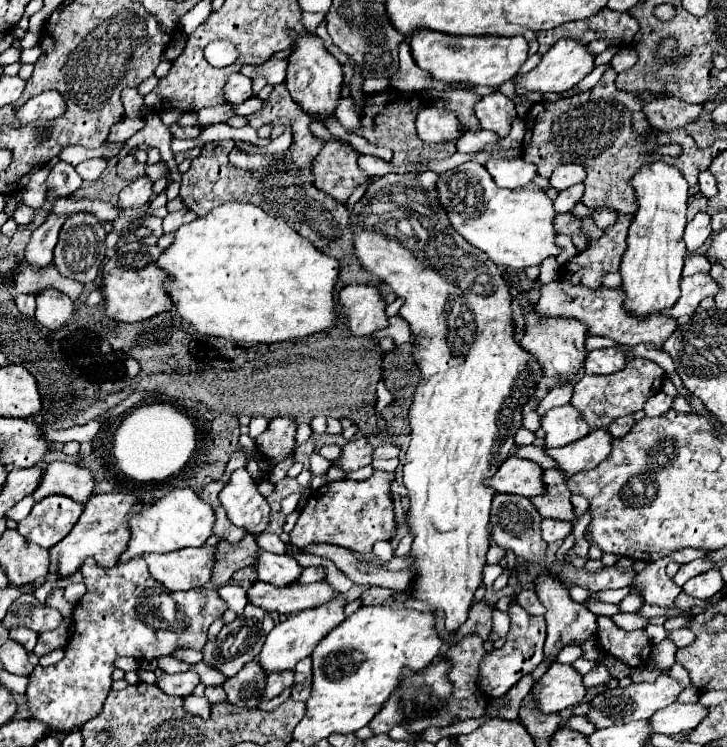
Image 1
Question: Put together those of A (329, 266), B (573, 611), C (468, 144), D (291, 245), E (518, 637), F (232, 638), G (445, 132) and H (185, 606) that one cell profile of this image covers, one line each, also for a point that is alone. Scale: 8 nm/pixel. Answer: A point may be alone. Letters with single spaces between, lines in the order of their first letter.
A D
B
C
E
F
G
H

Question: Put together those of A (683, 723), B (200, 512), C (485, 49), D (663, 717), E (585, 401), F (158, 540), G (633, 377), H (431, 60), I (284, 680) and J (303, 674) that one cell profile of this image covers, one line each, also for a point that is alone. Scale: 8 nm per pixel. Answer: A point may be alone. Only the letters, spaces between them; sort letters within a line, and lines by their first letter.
A D
B F
C H
E G
I
J

